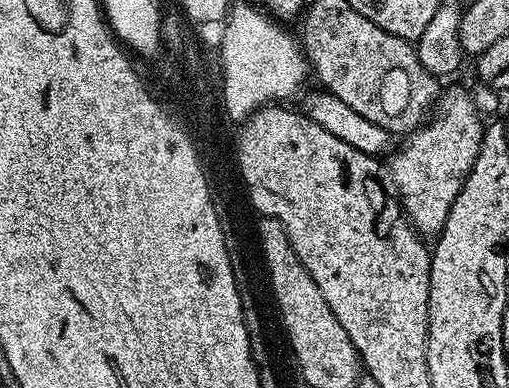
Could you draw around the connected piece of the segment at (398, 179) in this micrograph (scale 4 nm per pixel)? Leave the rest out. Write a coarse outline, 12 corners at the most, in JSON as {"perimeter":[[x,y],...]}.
{"perimeter":[[445,88],[403,138],[391,184],[436,235],[478,159],[471,95]]}

